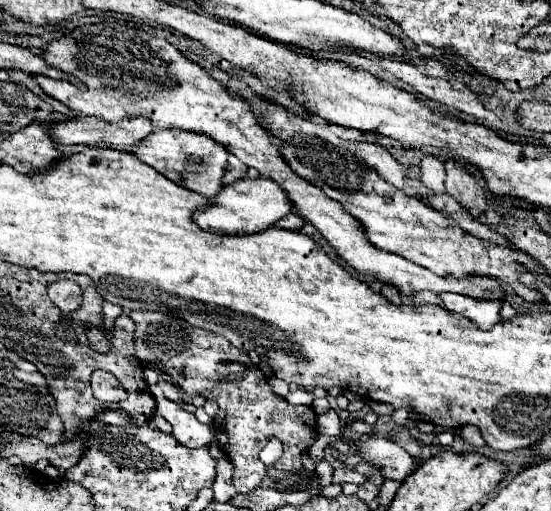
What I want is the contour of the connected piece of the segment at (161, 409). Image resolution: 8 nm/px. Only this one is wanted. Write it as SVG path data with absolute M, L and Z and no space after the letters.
M156 385L149 386L156 402L156 412L164 416L172 424L172 436L186 448L202 448L214 442L214 434L210 438L210 426L202 424L194 418L194 414L182 410L178 404L170 402Z

